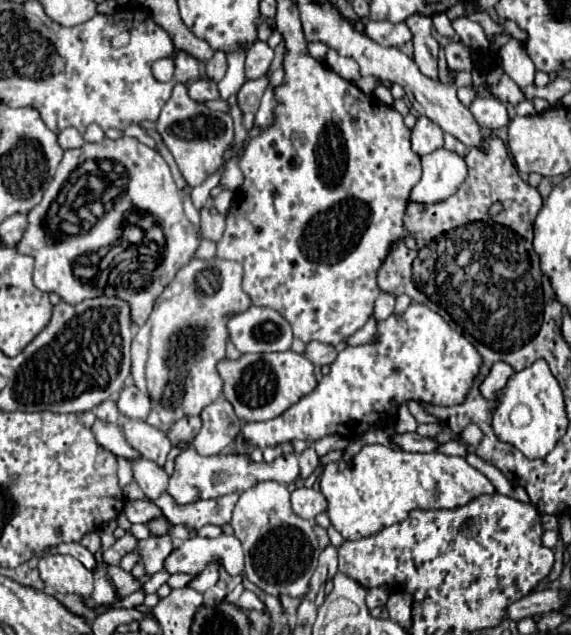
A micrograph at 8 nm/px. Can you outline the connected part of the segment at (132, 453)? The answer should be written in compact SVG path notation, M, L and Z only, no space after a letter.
M96 419L94 425L92 425L92 433L94 433L98 445L104 447L106 451L114 453L116 457L122 457L122 459L128 459L128 461L136 461L136 459L142 457L136 449L132 449L128 445L128 441L124 439L124 433L120 433L120 427L116 423Z

